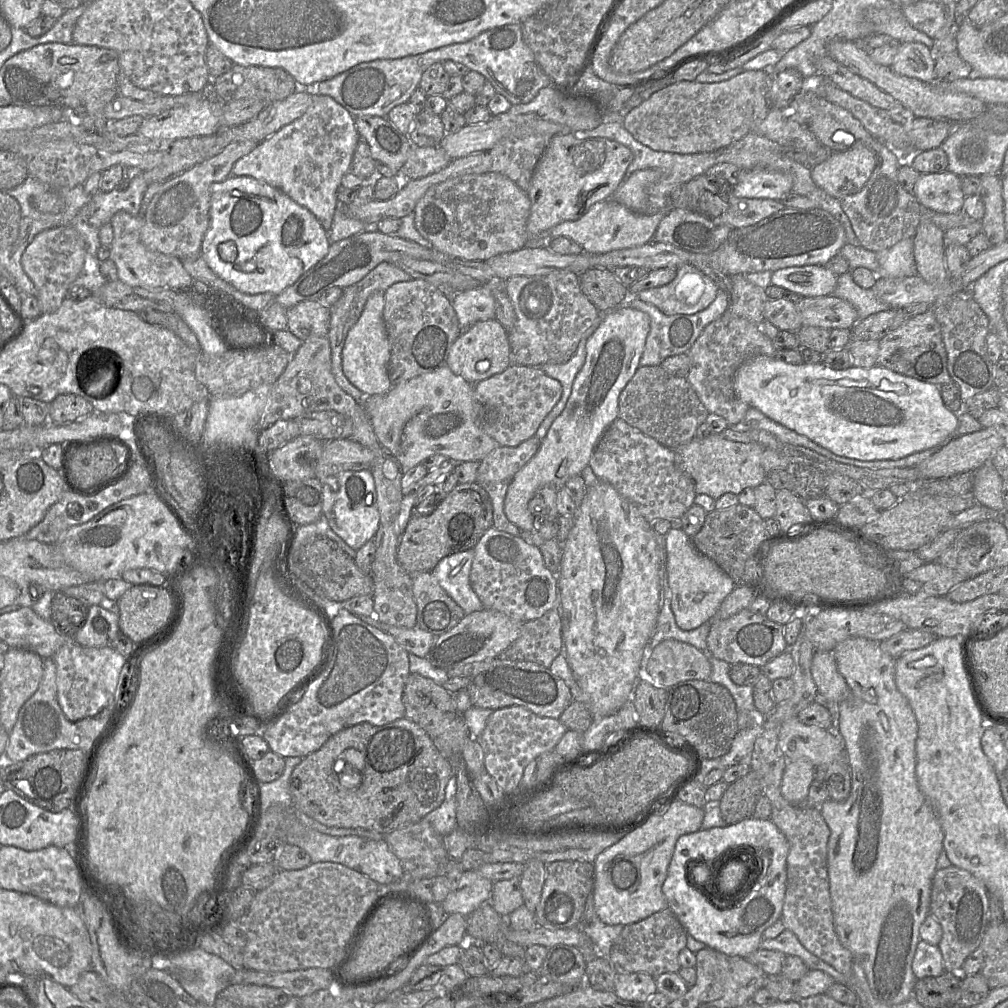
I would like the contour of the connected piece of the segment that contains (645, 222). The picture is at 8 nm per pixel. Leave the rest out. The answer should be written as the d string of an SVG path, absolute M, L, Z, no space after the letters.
M607 198L590 206L578 219L564 221L553 226L546 231L545 236L548 239L556 236L567 237L579 244L585 253L605 253L650 242L662 216L662 213L656 213L655 215L638 214L630 211L614 199Z

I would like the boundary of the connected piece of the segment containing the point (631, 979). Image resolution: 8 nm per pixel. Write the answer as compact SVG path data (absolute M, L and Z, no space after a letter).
M646 972L616 973L614 993L624 1001L648 1002L658 992L655 979Z

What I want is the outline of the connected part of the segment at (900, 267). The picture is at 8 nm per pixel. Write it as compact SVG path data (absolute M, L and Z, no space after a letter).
M906 238L877 253L880 276L909 277L917 275L913 238Z

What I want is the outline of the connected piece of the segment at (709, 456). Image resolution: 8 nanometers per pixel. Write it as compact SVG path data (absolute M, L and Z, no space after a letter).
M713 433L706 438L673 449L676 463L694 481L697 494L707 494L717 500L725 493L739 494L747 487L755 488L766 482L768 473L776 468L790 468L789 460L775 450L756 442L742 443Z

